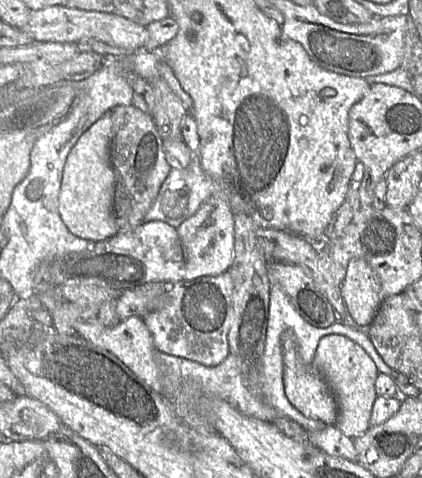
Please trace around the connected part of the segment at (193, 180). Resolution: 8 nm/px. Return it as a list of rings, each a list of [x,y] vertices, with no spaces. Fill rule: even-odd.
[[[193,154],[192,161],[186,169],[171,169],[158,192],[155,202],[146,213],[143,223],[163,221],[178,228],[184,220],[195,214],[208,198],[217,195],[217,193],[224,193],[223,186],[206,174],[199,156]],[[174,189],[189,190],[186,210],[178,218],[166,216],[161,208],[165,193]]]

